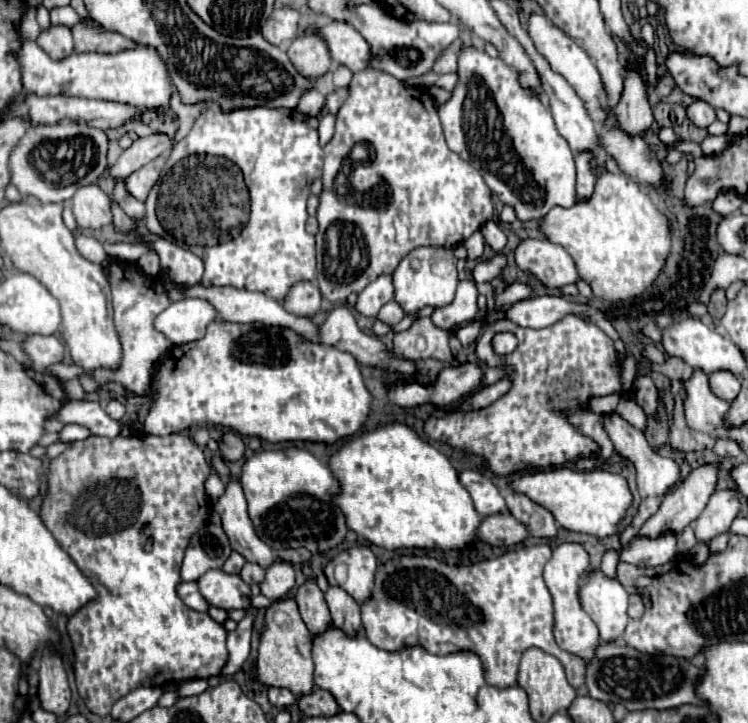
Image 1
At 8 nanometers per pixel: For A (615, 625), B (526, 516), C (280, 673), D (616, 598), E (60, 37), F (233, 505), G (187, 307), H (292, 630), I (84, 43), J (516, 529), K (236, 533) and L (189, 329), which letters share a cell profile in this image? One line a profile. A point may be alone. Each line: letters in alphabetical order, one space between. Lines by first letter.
A D
B
C H
E
F K
G L
I
J

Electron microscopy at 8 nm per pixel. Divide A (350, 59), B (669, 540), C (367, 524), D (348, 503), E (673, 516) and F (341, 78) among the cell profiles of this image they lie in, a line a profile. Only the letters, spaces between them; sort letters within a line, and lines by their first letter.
A
B
C D
E
F

